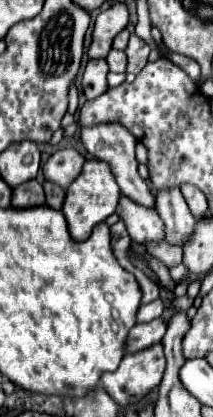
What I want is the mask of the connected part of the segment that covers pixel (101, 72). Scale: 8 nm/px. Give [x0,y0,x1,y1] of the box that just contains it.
[82,59,110,101]

